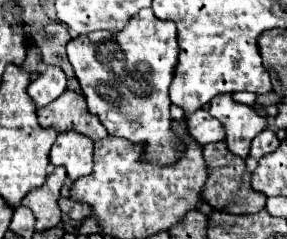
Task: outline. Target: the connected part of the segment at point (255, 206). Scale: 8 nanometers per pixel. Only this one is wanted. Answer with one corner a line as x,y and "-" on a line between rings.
214,142
204,146
204,158
210,170
210,176
206,180
206,186
202,190
204,202
214,206
216,210
230,212
230,214
254,214
266,206
266,198
262,194
254,194
250,190
250,170
244,164
244,158
238,158
236,154
230,154
226,142

